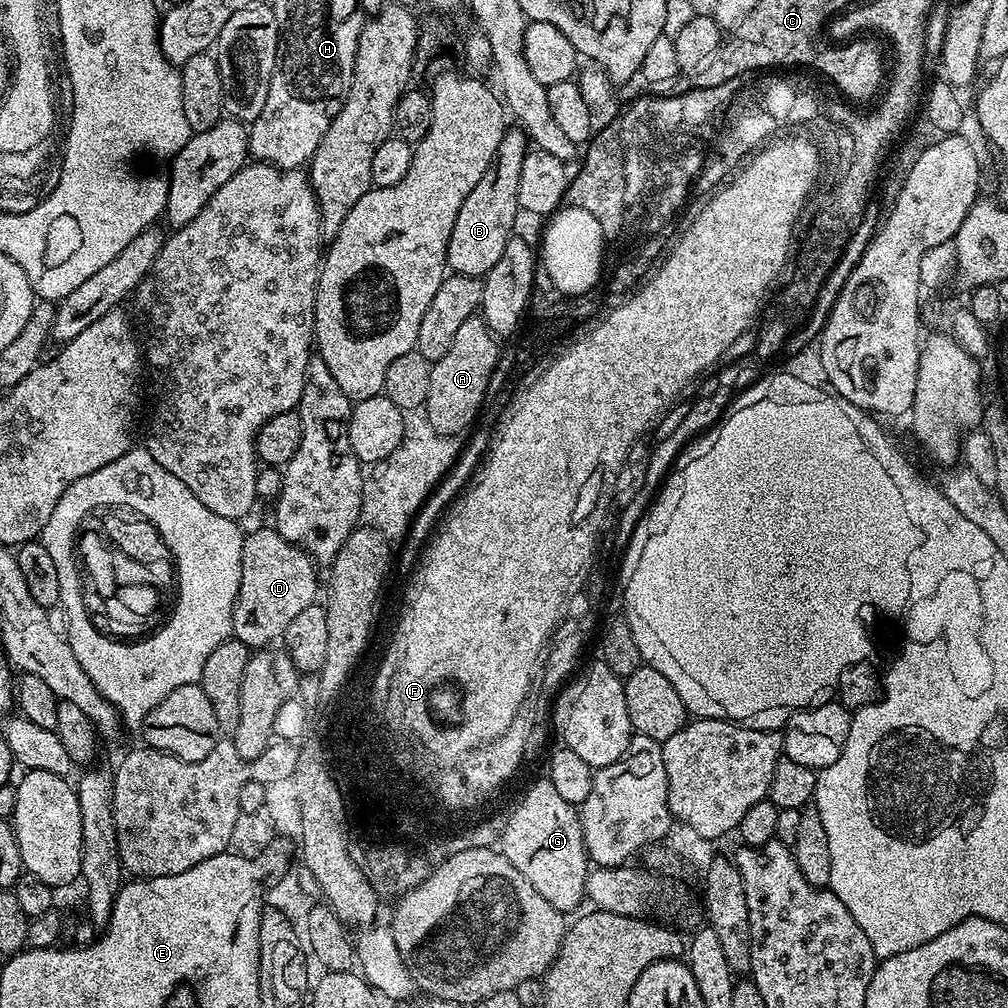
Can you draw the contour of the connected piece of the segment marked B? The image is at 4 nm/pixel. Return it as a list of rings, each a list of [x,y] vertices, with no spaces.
[[[509,127],[502,142],[498,142],[492,167],[482,174],[482,178],[478,178],[478,186],[466,194],[466,202],[462,202],[458,218],[454,218],[454,230],[448,243],[448,266],[455,275],[483,278],[492,269],[494,262],[502,258],[506,242],[514,235],[516,214],[521,211],[518,182],[522,179],[522,166],[529,151],[530,139],[524,128]]]

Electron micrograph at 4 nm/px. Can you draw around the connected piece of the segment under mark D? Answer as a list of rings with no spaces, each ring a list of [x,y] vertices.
[[[275,527],[256,528],[252,533],[249,531],[242,546],[242,570],[232,615],[232,636],[241,640],[250,650],[259,650],[279,641],[290,622],[294,622],[294,617],[301,610],[306,610],[306,606],[317,603],[316,571],[318,568],[312,557],[298,546],[286,542],[286,538],[282,538],[282,534],[278,534]]]

